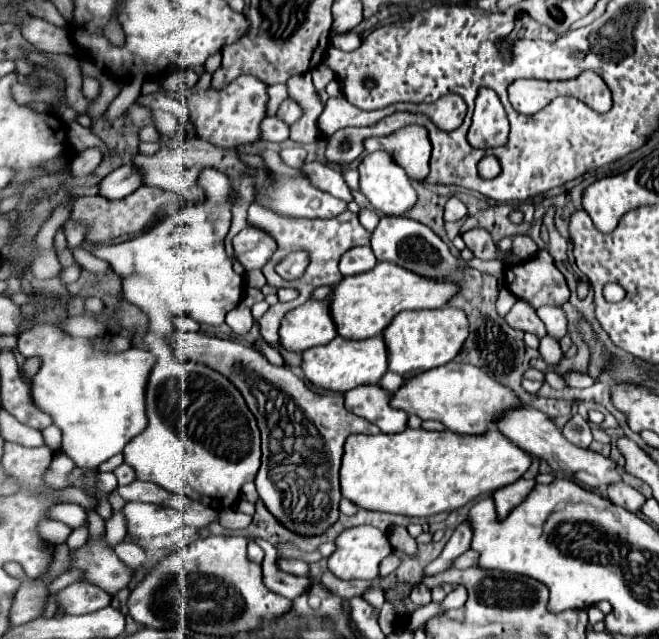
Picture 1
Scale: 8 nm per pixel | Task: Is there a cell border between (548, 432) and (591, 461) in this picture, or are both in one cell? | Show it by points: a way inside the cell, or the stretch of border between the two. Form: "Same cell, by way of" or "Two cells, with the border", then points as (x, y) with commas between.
Same cell, by way of (565, 457)

